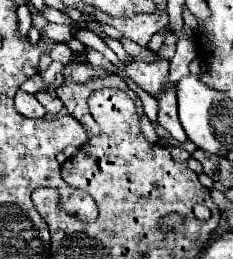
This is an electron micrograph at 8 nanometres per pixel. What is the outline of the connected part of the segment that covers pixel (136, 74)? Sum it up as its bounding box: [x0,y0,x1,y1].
[125,54,169,96]

